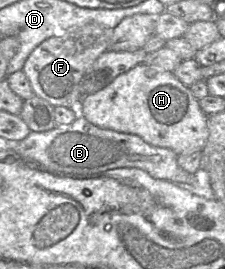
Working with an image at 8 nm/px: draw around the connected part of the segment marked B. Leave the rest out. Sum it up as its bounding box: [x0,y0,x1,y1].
[16,112,194,185]

